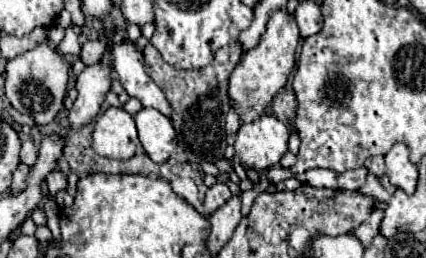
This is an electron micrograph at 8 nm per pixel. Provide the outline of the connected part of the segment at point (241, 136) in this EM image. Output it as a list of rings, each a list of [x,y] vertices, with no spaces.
[[[262,114],[250,124],[242,124],[236,132],[236,156],[244,166],[266,170],[276,166],[288,150],[288,128],[270,114]]]

